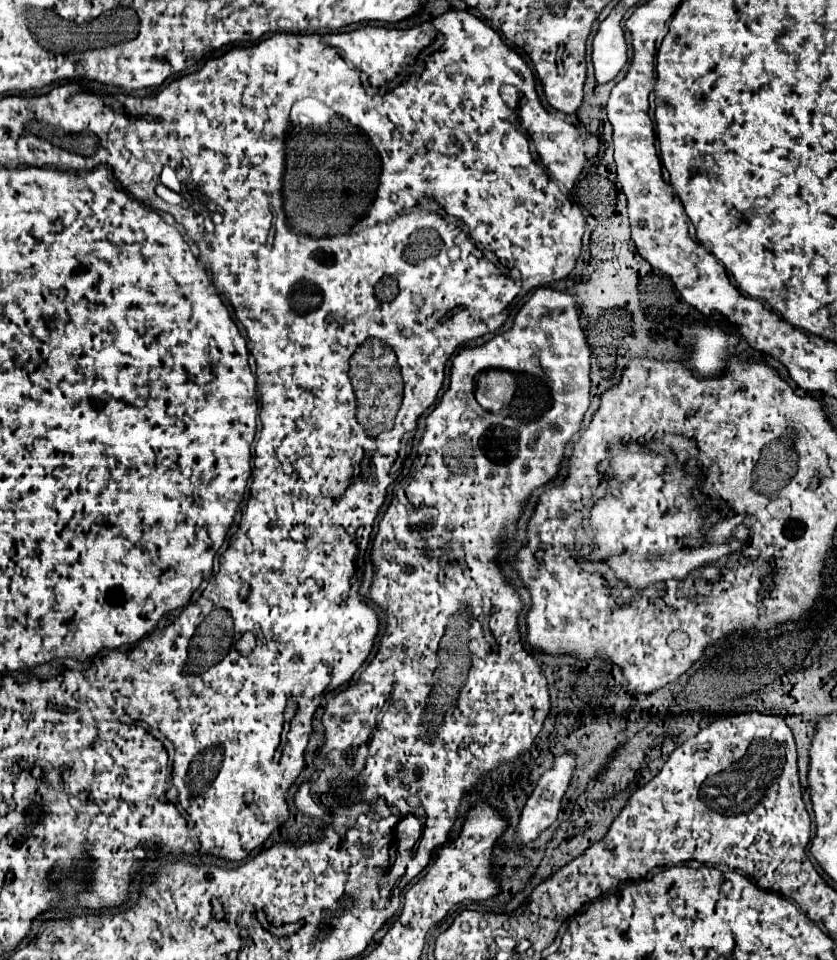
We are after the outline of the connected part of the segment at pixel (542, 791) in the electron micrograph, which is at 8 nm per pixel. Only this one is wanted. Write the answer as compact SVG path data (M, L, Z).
M564 754L556 760L556 764L538 780L538 786L526 800L516 836L522 844L532 842L540 836L558 816L560 812L560 798L564 796L570 776L574 770L574 758L570 754Z

